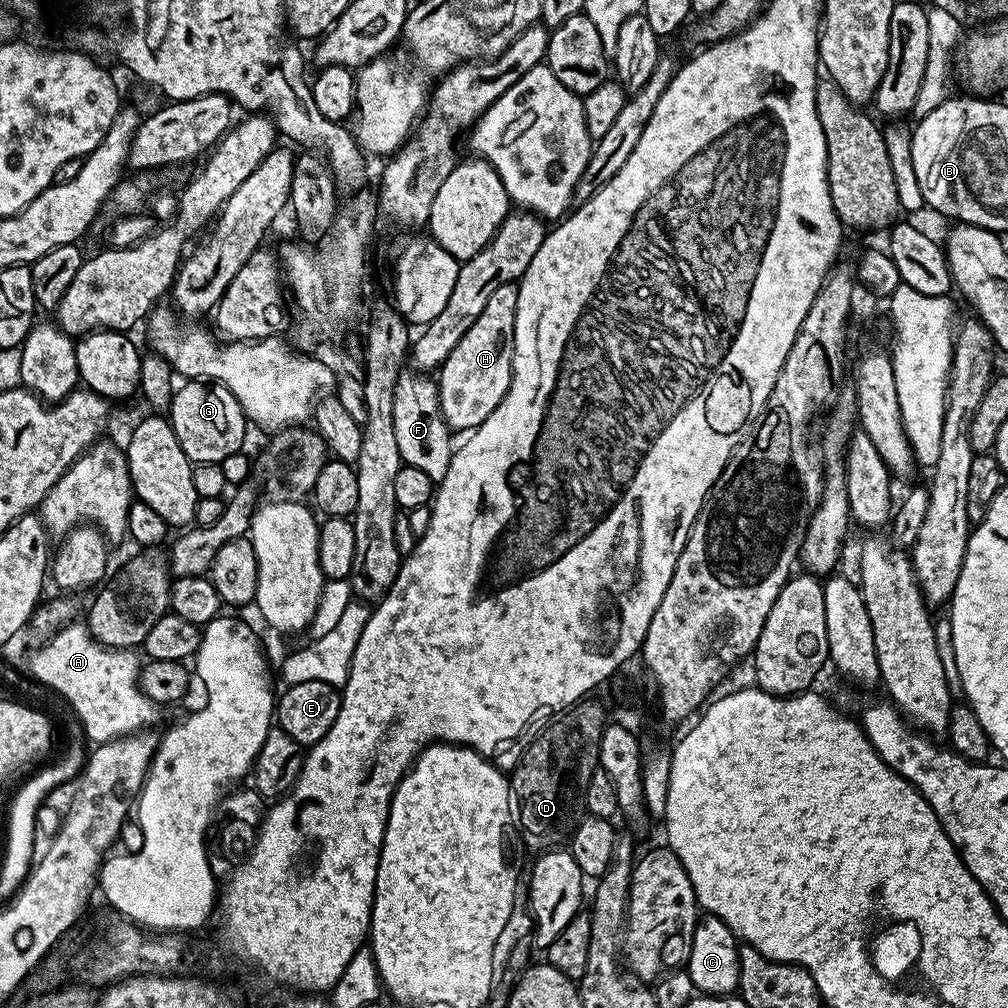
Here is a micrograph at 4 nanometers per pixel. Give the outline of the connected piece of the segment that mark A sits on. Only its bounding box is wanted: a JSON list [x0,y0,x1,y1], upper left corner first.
[30,622,159,743]

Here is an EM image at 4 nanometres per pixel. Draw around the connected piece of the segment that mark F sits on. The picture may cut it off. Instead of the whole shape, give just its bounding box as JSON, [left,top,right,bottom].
[391,368,454,484]

